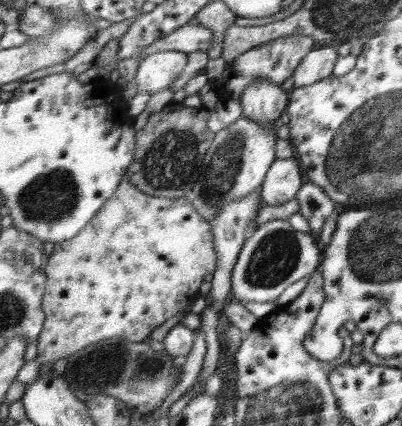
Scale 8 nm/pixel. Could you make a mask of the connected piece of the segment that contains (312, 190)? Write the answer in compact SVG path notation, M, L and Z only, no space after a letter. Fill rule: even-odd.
M311 181L303 184L295 199L299 203L299 213L308 220L311 231L320 232L325 219L340 209L320 186Z

